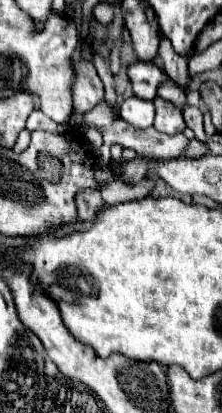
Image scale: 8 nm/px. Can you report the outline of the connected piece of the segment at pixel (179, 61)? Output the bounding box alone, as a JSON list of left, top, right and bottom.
[160,39,188,89]

